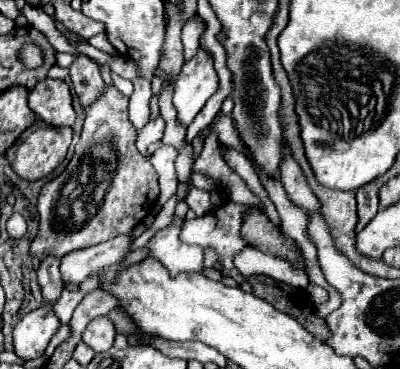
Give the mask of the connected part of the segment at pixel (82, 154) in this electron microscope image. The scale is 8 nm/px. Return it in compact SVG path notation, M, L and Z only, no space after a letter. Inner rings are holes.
M106 86L100 100L88 106L84 118L84 130L76 144L76 152L66 166L66 170L54 180L46 182L38 198L40 228L30 244L30 256L42 260L42 256L54 254L62 258L74 250L88 248L106 242L114 236L128 234L136 228L156 206L158 198L158 178L148 158L144 158L136 148L136 130L128 120L128 98L118 92L116 86Z

